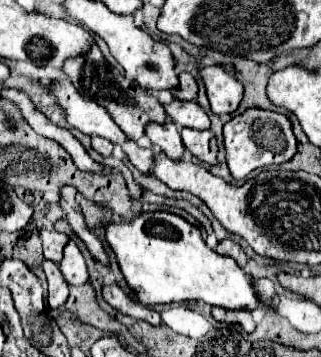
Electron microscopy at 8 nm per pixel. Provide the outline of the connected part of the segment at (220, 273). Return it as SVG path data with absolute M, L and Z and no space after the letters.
M143 212L127 222L103 224L105 242L113 250L127 286L141 304L169 304L169 302L205 302L221 308L253 308L259 298L249 276L229 256L219 256L201 238L199 228L185 218L171 212Z

